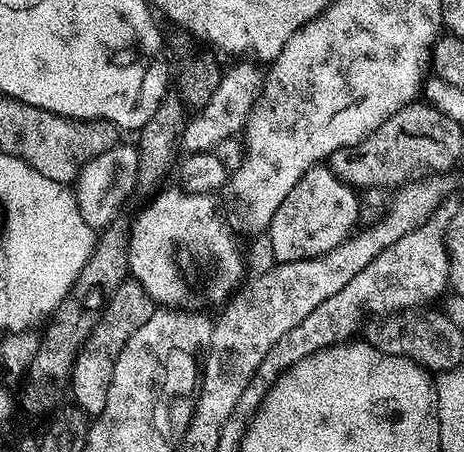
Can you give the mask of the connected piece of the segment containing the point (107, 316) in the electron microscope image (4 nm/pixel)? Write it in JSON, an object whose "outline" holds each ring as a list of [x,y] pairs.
{"outline":[[[133,279],[123,281],[122,286],[112,295],[102,312],[100,323],[96,323],[92,335],[84,343],[74,364],[74,373],[70,376],[68,389],[71,394],[74,392],[73,404],[79,405],[87,417],[93,419],[100,415],[100,411],[104,411],[108,387],[112,383],[112,371],[116,371],[116,359],[120,359],[120,351],[124,351],[128,339],[132,339],[132,335],[136,335],[136,331],[140,331],[140,327],[148,323],[155,311],[155,303]]]}

